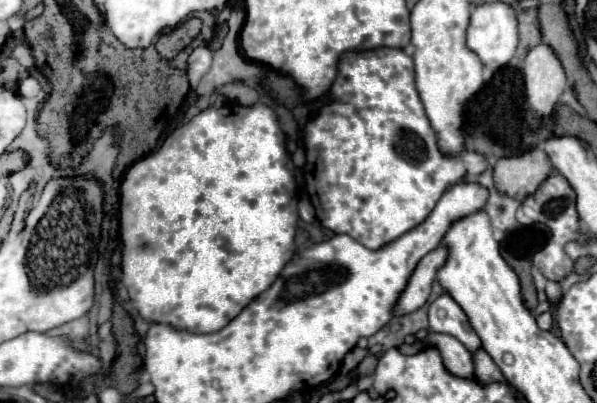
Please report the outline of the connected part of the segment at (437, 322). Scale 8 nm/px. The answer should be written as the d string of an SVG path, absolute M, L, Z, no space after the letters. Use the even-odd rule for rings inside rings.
M442 293L434 303L430 303L428 319L430 319L430 331L456 337L472 355L482 347L480 337L472 329L466 313L448 293Z

